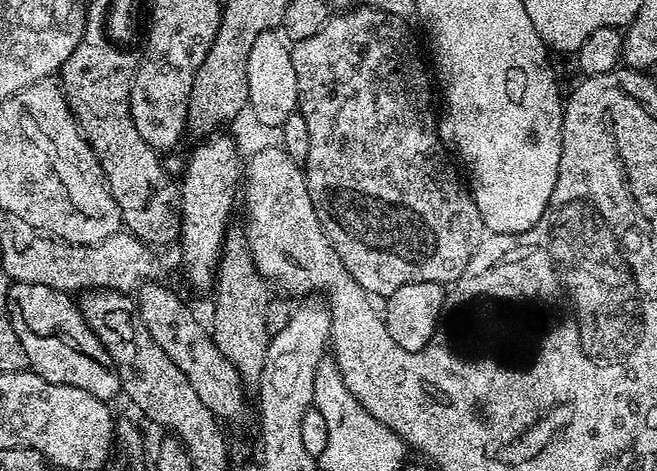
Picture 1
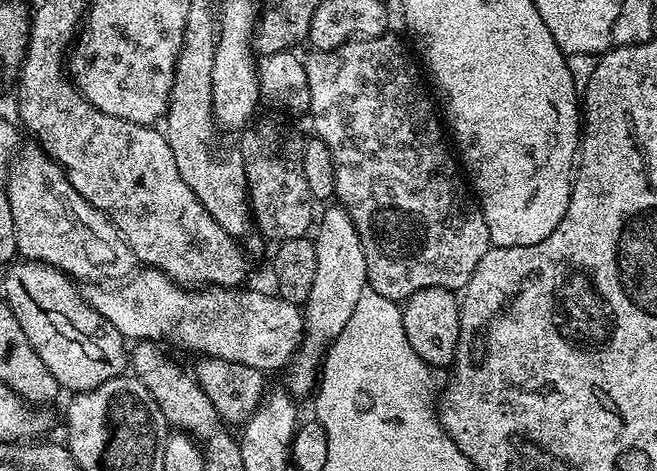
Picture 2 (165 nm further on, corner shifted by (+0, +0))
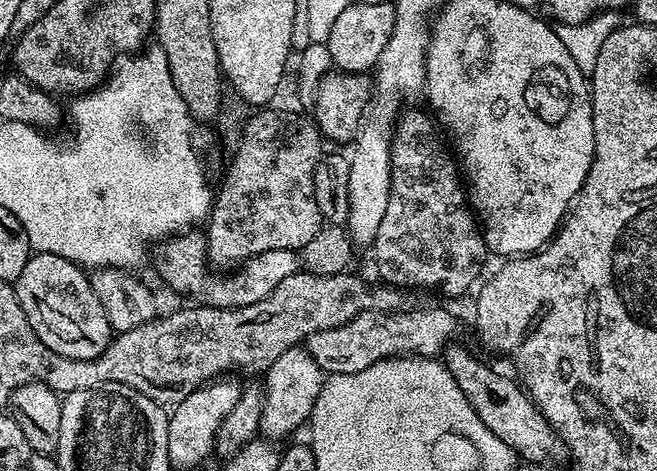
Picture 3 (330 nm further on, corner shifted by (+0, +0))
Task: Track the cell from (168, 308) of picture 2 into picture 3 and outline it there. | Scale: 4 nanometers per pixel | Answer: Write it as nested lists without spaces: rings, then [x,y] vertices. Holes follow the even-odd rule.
[[[444,308],[408,311],[401,311],[399,315],[388,310],[359,312],[342,326],[310,334],[306,347],[320,368],[328,374],[358,374],[358,370],[366,370],[366,366],[374,366],[379,360],[389,360],[392,356],[439,357],[453,343],[455,318]]]

